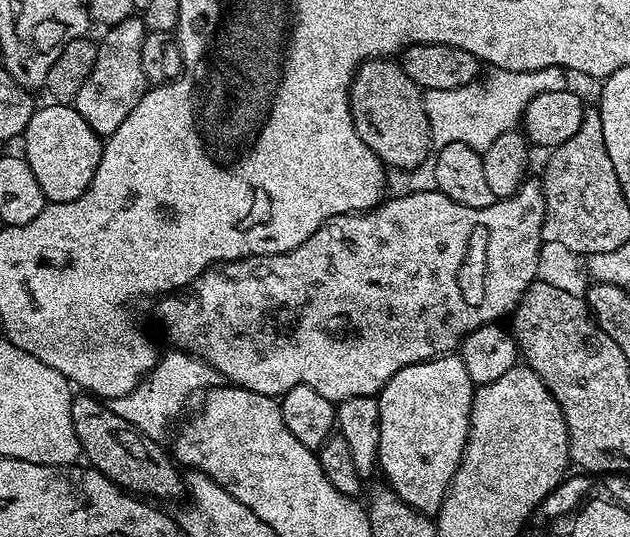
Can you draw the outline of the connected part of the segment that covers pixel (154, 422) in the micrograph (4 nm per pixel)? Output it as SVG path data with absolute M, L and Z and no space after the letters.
M168 349L165 355L163 352L152 372L135 389L126 393L126 397L111 400L110 406L114 413L118 413L118 417L130 421L130 425L134 425L134 429L138 429L146 437L164 441L164 438L169 438L174 424L181 418L179 415L183 413L184 406L191 401L192 395L199 396L205 389L211 389L220 382L220 374L196 356L188 355L185 351Z

